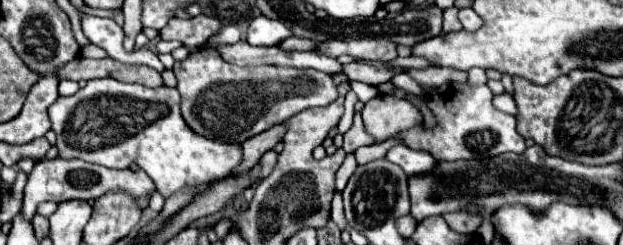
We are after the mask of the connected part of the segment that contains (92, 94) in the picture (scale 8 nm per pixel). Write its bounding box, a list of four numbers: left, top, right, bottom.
[49,77,241,197]

